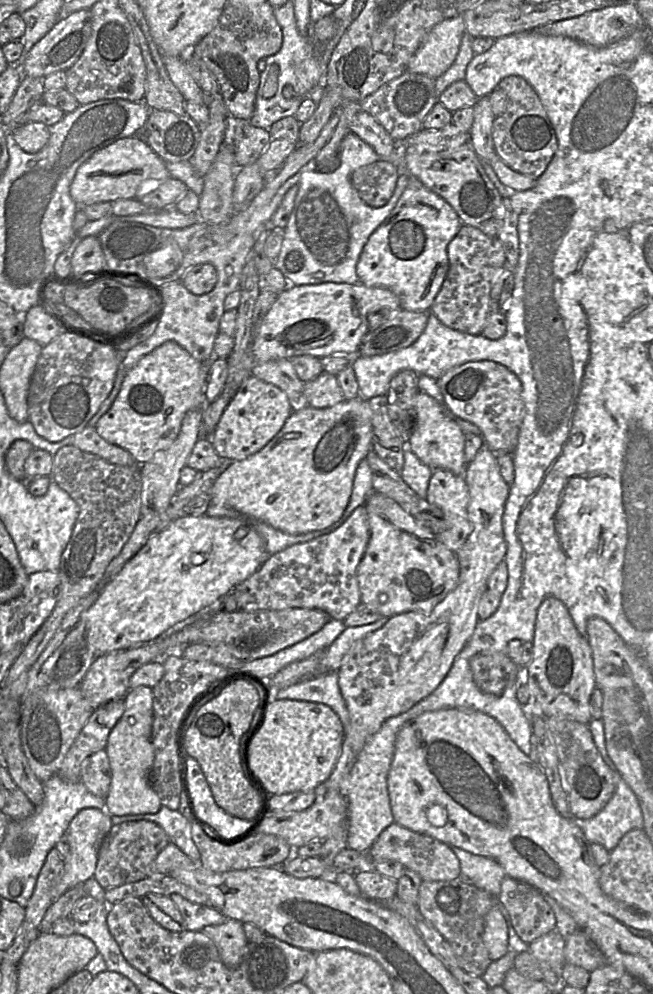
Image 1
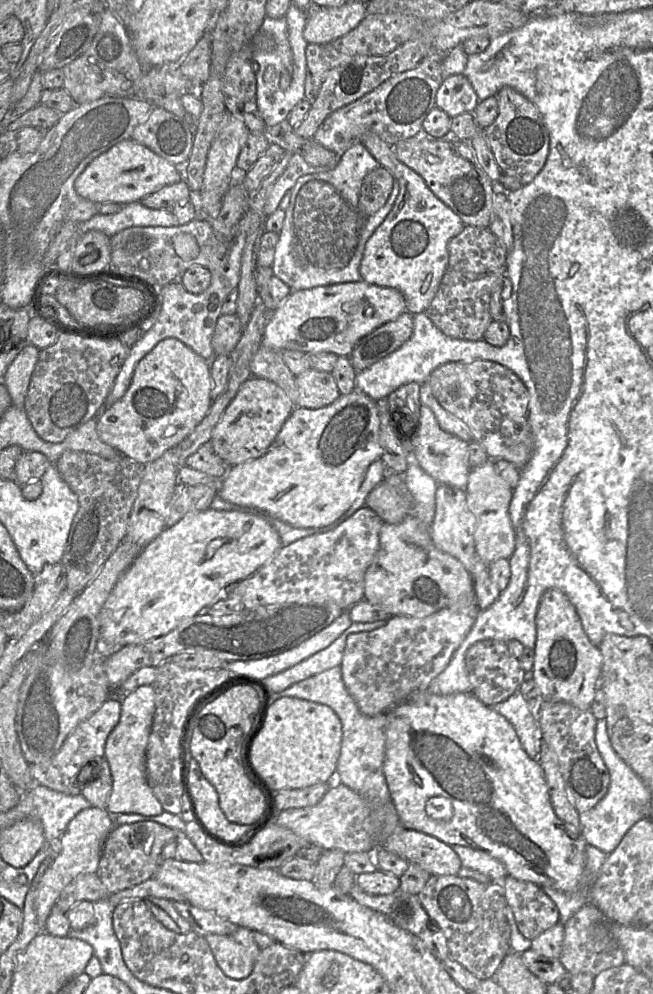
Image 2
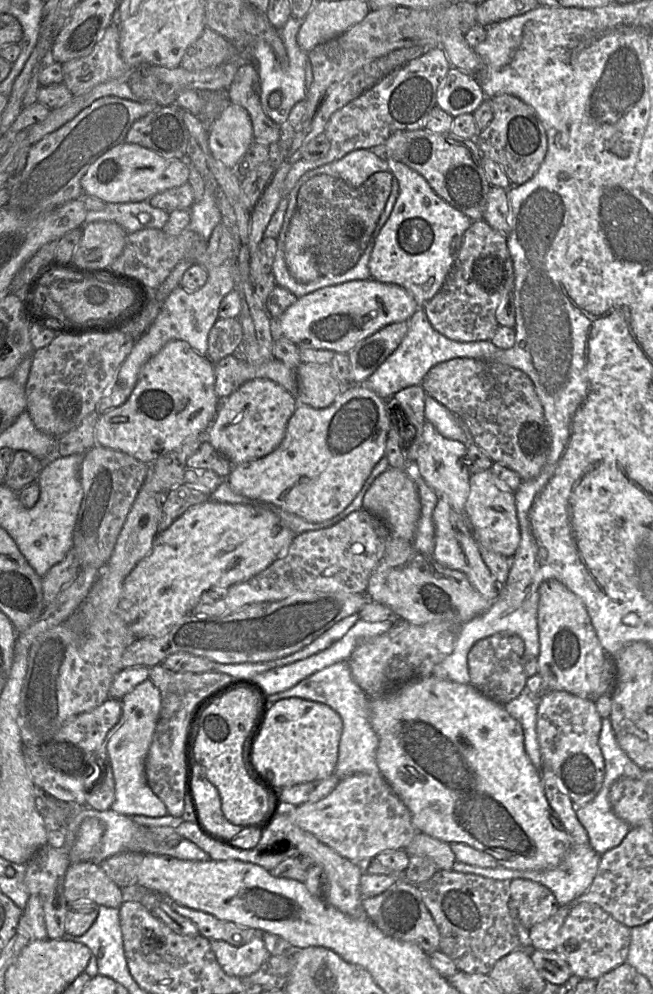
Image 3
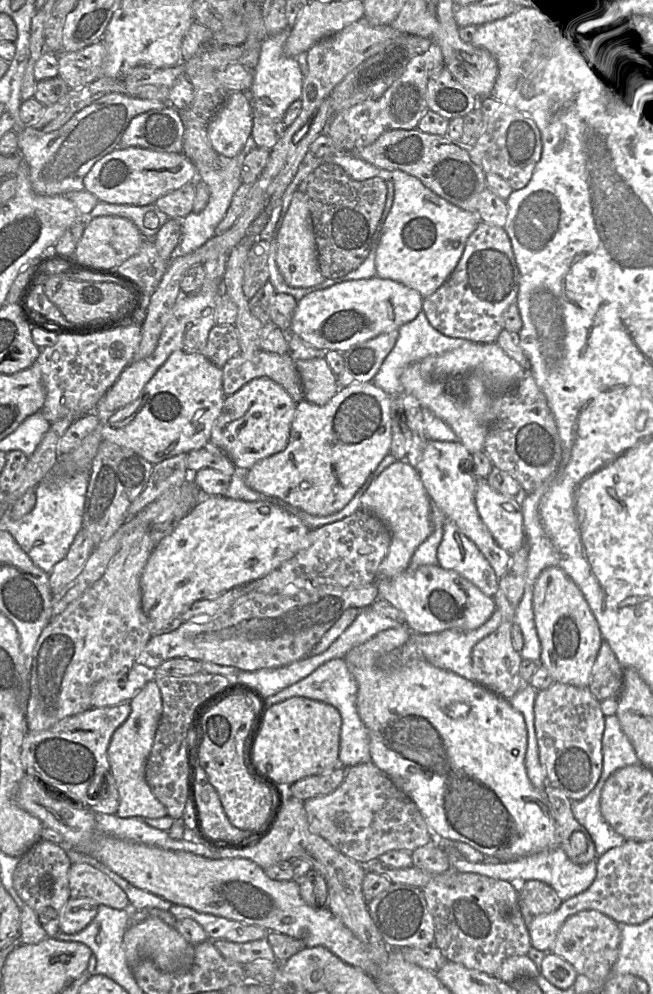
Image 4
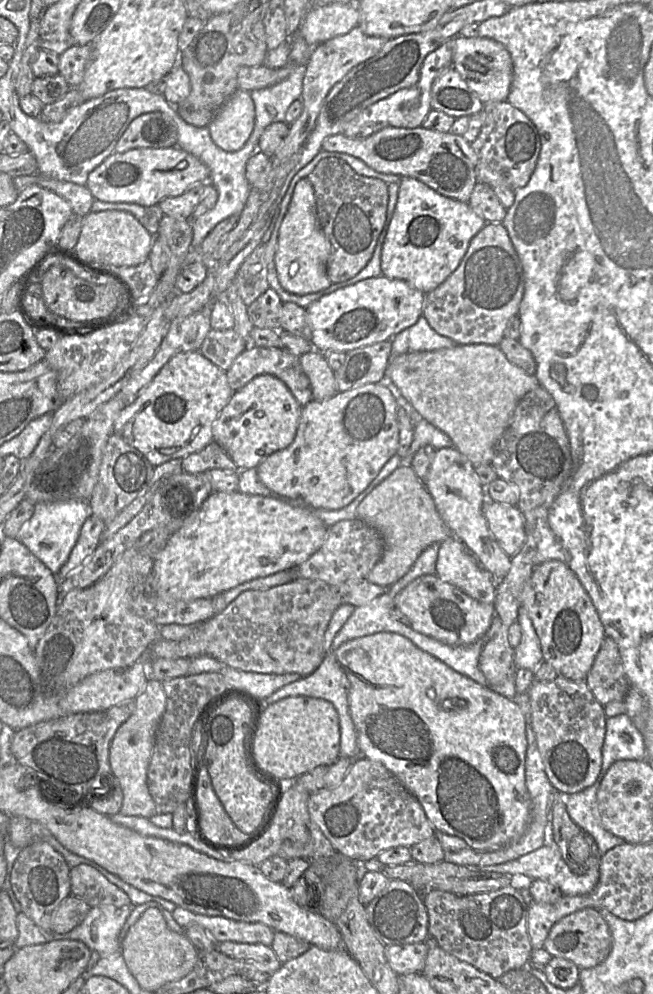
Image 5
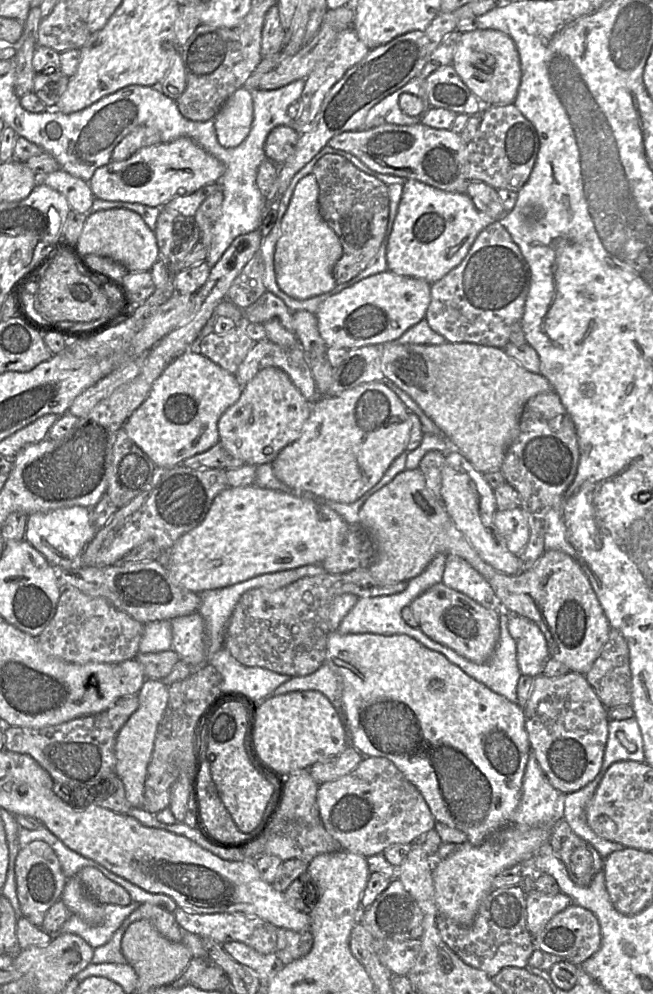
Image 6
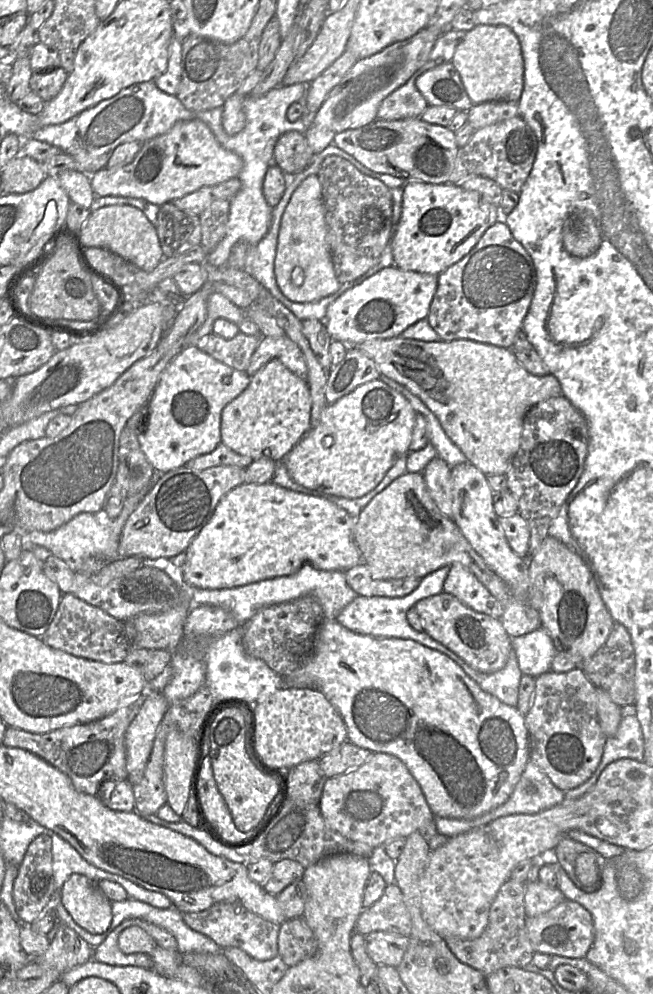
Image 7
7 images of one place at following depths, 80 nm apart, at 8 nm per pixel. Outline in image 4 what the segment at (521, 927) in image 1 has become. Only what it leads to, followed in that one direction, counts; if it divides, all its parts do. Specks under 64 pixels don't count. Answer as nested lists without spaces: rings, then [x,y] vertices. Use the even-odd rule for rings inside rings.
[[[540,880],[521,881],[518,892],[533,917],[551,913],[563,902],[553,887]]]

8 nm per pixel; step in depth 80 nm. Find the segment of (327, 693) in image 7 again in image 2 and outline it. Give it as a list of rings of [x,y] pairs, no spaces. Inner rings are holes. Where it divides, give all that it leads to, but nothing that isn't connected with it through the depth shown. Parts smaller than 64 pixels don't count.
[[[428,690],[417,692],[400,704],[388,708],[388,727],[386,730],[386,751],[383,772],[397,811],[401,827],[431,835],[452,846],[462,845],[485,852],[499,860],[507,874],[519,880],[529,881],[540,887],[550,887],[561,891],[576,890],[584,875],[586,842],[580,831],[561,821],[555,814],[548,792],[547,782],[538,759],[528,756],[516,734],[514,727],[492,707],[479,700],[472,692],[459,692],[450,695],[438,695]]]

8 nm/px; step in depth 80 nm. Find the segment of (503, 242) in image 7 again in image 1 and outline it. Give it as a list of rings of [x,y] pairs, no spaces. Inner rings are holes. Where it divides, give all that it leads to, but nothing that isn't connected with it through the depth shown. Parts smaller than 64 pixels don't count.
[[[462,225],[449,242],[447,254],[449,269],[429,312],[449,328],[480,335],[491,313],[491,286],[506,262],[503,245],[497,237],[487,236],[475,227]]]

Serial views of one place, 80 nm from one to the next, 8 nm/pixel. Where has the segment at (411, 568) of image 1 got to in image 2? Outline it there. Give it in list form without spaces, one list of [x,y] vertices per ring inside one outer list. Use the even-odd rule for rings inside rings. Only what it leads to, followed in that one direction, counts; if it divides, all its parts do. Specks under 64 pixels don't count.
[[[407,516],[401,523],[384,523],[379,535],[378,551],[364,576],[363,599],[385,610],[389,615],[422,618],[444,608],[462,609],[476,603],[471,575],[455,557],[440,551],[433,543],[430,529],[415,516]]]

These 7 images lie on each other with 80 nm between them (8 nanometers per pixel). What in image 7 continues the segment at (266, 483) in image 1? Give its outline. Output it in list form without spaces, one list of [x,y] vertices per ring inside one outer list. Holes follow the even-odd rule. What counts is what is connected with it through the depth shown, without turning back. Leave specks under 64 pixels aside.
[[[376,379],[327,404],[314,427],[283,459],[291,479],[310,490],[360,498],[374,489],[401,456],[410,452],[417,412],[398,391]]]

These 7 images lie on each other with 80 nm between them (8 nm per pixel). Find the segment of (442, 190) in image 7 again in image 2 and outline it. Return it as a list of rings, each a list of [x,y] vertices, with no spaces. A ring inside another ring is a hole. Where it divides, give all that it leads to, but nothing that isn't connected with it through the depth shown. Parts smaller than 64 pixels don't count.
[[[372,132],[363,135],[362,144],[391,172],[399,182],[400,191],[391,211],[366,242],[359,272],[369,284],[399,290],[404,295],[406,311],[413,315],[425,312],[447,269],[448,244],[465,224],[435,196],[419,174],[397,158],[392,145]]]

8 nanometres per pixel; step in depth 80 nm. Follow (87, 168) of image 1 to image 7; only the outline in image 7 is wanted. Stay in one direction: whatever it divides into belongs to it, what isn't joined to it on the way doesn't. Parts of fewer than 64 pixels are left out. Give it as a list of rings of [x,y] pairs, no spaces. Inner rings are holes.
[[[190,120],[177,122],[167,133],[145,141],[129,164],[104,167],[89,176],[97,197],[138,198],[162,206],[202,187],[237,178],[242,167],[242,158],[224,148],[206,123]]]

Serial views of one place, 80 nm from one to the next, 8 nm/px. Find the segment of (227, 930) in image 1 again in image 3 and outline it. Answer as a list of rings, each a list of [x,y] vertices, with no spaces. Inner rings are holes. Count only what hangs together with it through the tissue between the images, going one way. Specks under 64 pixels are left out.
[[[261,934],[255,935],[250,942],[242,946],[233,946],[222,940],[210,940],[210,945],[219,965],[229,976],[249,976],[271,955]]]

